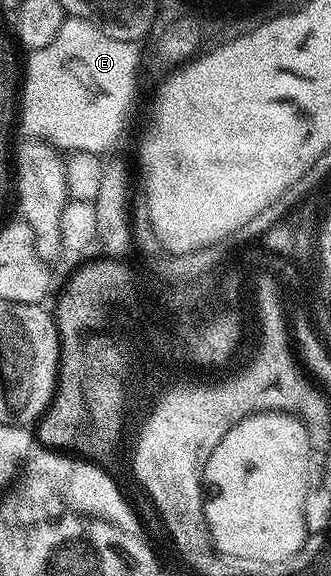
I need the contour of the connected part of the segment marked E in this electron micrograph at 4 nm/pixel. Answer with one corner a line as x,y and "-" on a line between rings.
65,17
62,28
58,28
58,36
46,44
46,48
38,48
27,55
28,67
24,70
24,107
20,110
20,126
25,130
27,137
32,140
49,142
61,152
94,152
103,155
104,150
108,150
120,138
120,133
124,130
124,125
128,122
128,113
132,110
132,105
136,102
136,77
142,74
142,50
137,43
127,42
126,40
114,40
114,36
106,36
102,28
98,28
92,22
84,18

